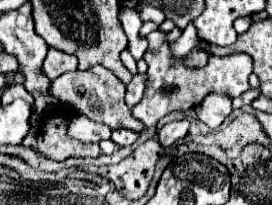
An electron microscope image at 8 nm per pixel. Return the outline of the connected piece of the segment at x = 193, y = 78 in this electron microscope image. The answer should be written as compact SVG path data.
M154 31L148 37L149 50L146 52L148 63L148 85L142 101L132 107L132 117L144 123L144 127L154 127L164 115L172 111L186 111L202 103L202 99L208 93L228 93L230 97L240 97L250 89L248 75L252 73L252 59L248 55L230 55L230 57L210 57L208 65L202 69L190 69L182 65L182 59L178 59L174 65L170 63L170 51L168 43L164 43L164 33Z

